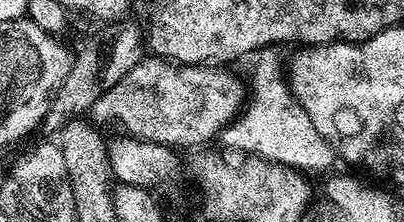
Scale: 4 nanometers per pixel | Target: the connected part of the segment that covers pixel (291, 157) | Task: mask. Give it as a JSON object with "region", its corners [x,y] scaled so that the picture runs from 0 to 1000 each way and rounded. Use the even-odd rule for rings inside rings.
{"region":[[[676,212],[644,225],[641,252],[634,261],[634,270],[639,266],[636,297],[626,311],[626,392],[621,374],[621,432],[614,441],[611,477],[594,523],[550,581],[542,626],[577,671],[601,671],[597,680],[604,694],[658,712],[743,770],[804,761],[822,725],[829,725],[824,671],[817,662],[814,635],[800,626],[800,608],[790,608],[790,590],[780,590],[780,554],[770,554],[760,500],[750,500],[743,464],[725,441],[725,414],[718,410],[708,351],[700,342],[700,275],[686,261],[686,239],[688,225]]]}

